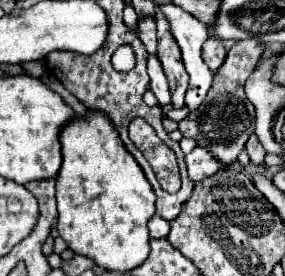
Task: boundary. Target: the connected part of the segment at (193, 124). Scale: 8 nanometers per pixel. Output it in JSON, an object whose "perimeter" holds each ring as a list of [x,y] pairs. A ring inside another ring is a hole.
{"perimeter":[[[254,39],[234,43],[222,67],[214,73],[214,83],[202,107],[190,111],[188,117],[180,121],[180,133],[188,139],[194,139],[198,147],[206,147],[226,167],[238,161],[238,155],[244,149],[246,139],[254,133],[254,107],[244,95],[244,81],[254,71],[260,55],[262,55],[262,45]]]}

